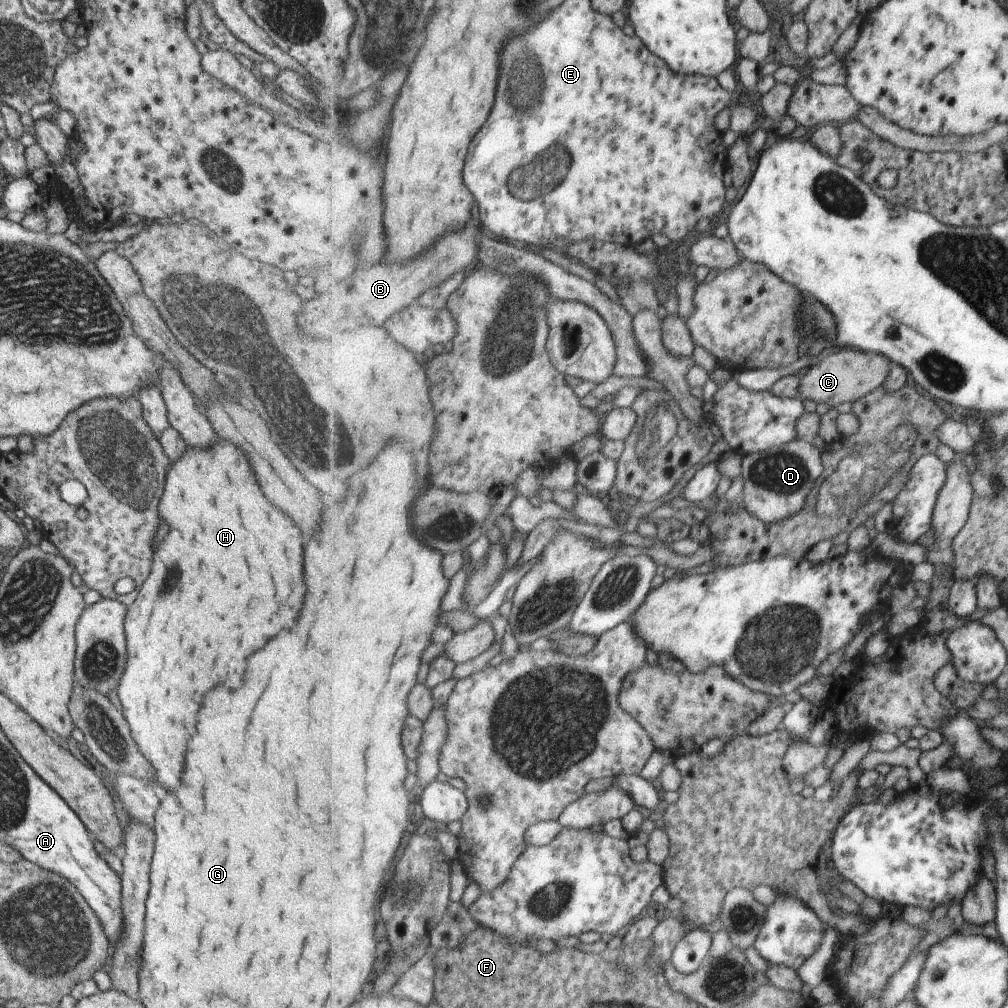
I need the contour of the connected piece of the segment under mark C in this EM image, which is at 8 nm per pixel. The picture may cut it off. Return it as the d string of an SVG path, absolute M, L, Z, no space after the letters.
M845 347L824 356L820 362L803 371L800 398L803 401L809 399L816 403L833 404L833 406L843 404L843 402L856 403L876 388L883 386L893 365L890 358L883 353Z

